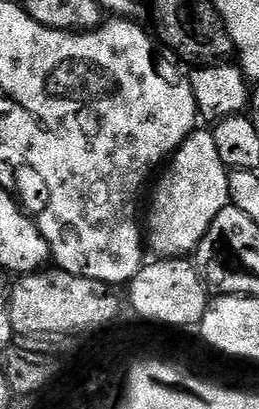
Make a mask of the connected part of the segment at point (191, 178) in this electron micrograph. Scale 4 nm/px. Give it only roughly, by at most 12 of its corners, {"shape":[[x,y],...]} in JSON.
{"shape":[[191,132],[161,174],[147,245],[194,252],[230,204],[214,134]]}

